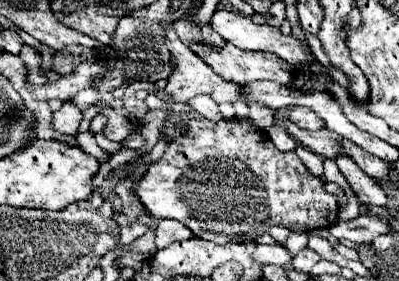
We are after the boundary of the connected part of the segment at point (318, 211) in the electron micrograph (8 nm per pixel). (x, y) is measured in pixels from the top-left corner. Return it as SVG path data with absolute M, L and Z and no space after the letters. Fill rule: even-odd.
M193 118L187 122L187 132L177 136L165 150L159 162L153 162L137 182L135 190L139 202L149 216L157 220L179 220L191 228L193 236L215 242L253 242L271 226L285 226L291 232L311 232L313 228L329 228L337 222L339 204L333 194L325 190L321 178L315 178L295 152L279 152L271 140L249 120L221 120L209 122Z

